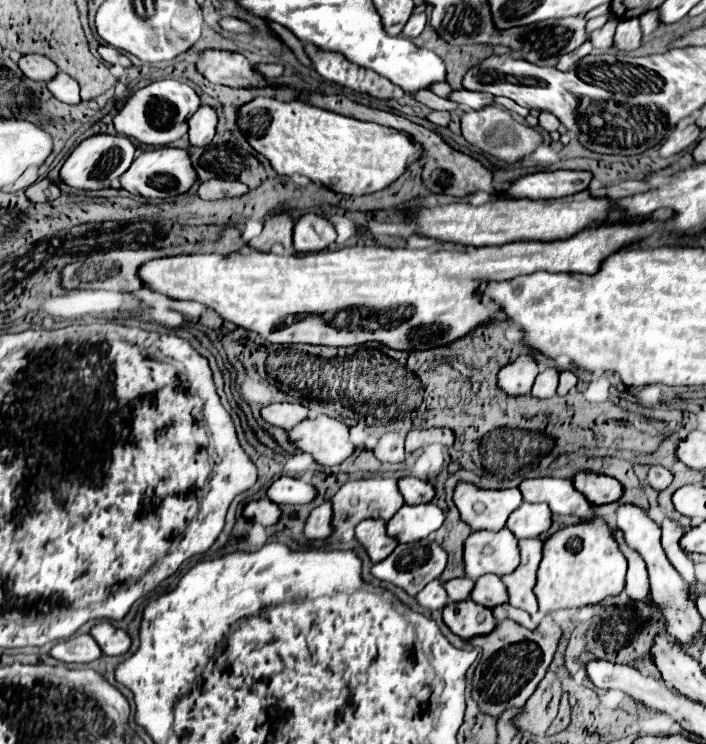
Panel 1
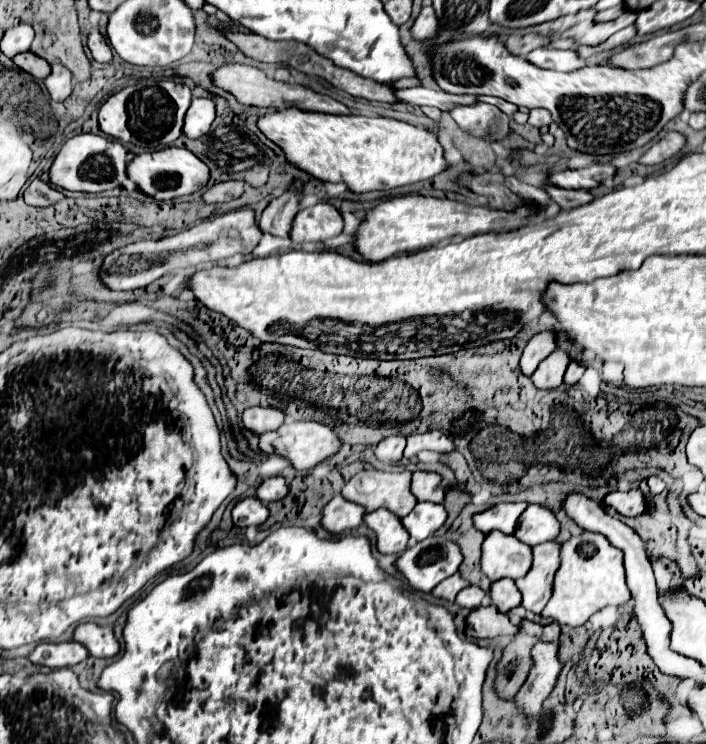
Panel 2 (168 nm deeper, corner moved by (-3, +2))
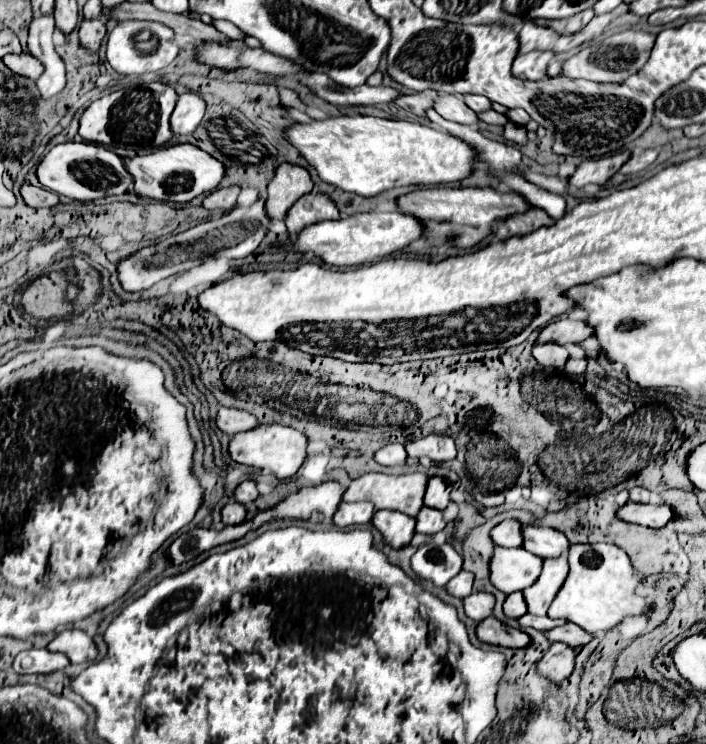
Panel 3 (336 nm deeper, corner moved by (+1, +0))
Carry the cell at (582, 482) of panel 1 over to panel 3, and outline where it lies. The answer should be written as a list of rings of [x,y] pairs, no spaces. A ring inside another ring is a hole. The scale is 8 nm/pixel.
[[[626,502],[616,510],[616,516],[630,524],[640,524],[648,528],[662,528],[672,520],[672,510],[668,506],[656,504],[640,504],[640,502]]]

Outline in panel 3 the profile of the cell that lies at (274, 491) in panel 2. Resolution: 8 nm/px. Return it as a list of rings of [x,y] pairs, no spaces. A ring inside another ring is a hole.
[[[246,480],[246,482],[242,482],[242,484],[236,488],[234,496],[236,496],[236,500],[238,500],[240,504],[250,504],[250,502],[254,502],[254,500],[260,496],[260,492],[258,492],[258,486],[256,486],[254,480]]]

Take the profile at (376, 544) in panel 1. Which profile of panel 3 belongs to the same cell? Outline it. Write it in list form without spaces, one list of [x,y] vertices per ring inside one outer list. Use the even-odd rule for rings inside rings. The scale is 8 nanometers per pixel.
[[[376,510],[374,518],[372,518],[374,528],[382,534],[384,542],[398,550],[410,544],[412,536],[414,536],[414,518],[400,514],[396,510]]]

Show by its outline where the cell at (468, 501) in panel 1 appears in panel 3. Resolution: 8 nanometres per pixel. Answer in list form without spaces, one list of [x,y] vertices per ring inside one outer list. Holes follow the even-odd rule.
[[[506,518],[490,530],[490,538],[498,546],[518,548],[518,546],[522,546],[522,524],[514,518]]]

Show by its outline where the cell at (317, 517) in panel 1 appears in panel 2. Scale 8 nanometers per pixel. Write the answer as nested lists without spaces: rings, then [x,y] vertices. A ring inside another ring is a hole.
[[[338,494],[326,504],[322,526],[328,532],[338,534],[338,532],[344,532],[344,530],[358,528],[364,522],[364,514],[366,514],[366,510],[360,504],[348,502]]]

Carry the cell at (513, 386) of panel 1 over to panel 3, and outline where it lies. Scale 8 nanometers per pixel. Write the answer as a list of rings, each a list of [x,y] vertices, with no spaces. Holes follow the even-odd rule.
[[[560,318],[552,324],[548,324],[538,340],[536,340],[536,346],[540,344],[578,344],[586,338],[592,336],[592,330],[586,328],[586,322],[574,322],[574,320],[568,320],[568,318]]]

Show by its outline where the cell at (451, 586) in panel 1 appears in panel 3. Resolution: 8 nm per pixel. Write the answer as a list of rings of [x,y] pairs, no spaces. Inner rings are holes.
[[[472,592],[462,602],[464,602],[466,616],[472,618],[472,620],[476,620],[476,622],[480,622],[480,620],[484,620],[484,618],[488,618],[492,614],[494,596],[486,594],[486,592]]]

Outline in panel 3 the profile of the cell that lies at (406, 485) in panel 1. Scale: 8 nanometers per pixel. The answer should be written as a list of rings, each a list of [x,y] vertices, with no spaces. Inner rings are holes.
[[[432,476],[428,480],[426,486],[426,494],[424,494],[424,506],[436,508],[436,510],[444,510],[450,502],[450,486],[444,482],[444,478],[440,476]]]

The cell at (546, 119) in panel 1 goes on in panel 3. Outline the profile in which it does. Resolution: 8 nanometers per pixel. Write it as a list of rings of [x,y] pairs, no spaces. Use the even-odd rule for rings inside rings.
[[[514,108],[514,110],[508,110],[508,112],[506,112],[506,116],[508,116],[508,120],[510,120],[510,122],[520,124],[520,126],[526,126],[526,124],[532,120],[532,118],[528,116],[528,112],[526,112],[526,110],[516,110],[516,108]]]

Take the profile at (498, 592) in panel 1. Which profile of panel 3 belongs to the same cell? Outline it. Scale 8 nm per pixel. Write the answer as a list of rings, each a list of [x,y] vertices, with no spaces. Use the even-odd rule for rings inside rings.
[[[512,592],[506,596],[504,606],[502,606],[504,614],[508,618],[520,618],[522,614],[526,614],[526,602],[522,598],[522,592]]]

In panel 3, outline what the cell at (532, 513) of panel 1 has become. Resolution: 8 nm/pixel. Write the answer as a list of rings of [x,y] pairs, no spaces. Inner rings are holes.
[[[526,526],[522,530],[522,548],[540,556],[540,558],[554,558],[568,550],[570,542],[566,536],[554,528],[544,526]]]

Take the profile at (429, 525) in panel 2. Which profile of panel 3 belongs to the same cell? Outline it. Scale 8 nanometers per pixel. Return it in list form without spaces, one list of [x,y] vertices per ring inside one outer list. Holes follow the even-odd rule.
[[[422,508],[416,516],[416,534],[436,534],[446,526],[442,512],[434,510],[434,508]]]

